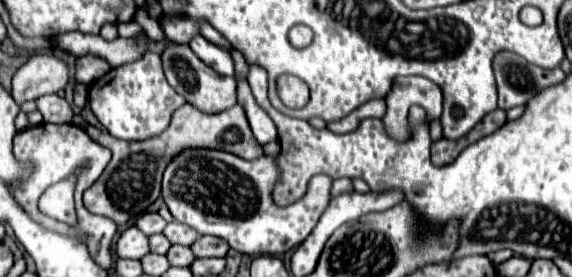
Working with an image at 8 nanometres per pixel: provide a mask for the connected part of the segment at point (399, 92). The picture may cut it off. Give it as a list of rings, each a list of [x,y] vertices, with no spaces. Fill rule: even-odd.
[[[396,77],[384,101],[386,115],[382,117],[382,123],[386,133],[396,141],[406,141],[400,139],[400,131],[408,129],[408,111],[412,105],[420,105],[426,111],[428,121],[438,119],[442,113],[442,91],[424,77]]]

